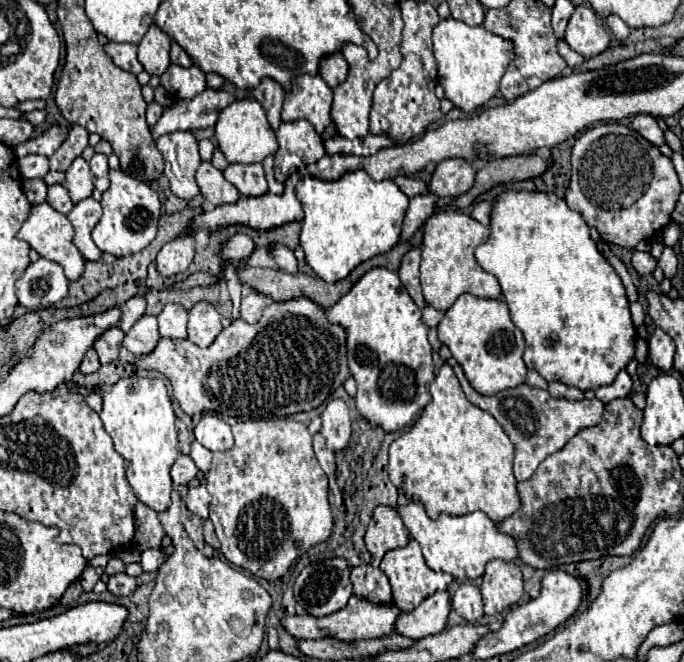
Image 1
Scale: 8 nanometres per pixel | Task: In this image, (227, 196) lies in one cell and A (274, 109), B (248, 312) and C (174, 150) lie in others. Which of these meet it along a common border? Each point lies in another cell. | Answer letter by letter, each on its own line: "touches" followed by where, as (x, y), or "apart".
A: apart
B: apart
C: touches (195, 179)

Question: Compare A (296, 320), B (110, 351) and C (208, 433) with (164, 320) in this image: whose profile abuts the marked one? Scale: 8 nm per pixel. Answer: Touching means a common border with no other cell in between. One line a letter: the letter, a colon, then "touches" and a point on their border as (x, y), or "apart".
A: touches (173, 338)
B: apart
C: apart

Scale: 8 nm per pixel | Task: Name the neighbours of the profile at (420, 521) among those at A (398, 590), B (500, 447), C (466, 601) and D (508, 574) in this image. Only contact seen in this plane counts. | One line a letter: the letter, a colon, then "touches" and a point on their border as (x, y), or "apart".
A: touches (427, 564)
B: touches (452, 514)
C: touches (467, 581)
D: touches (495, 558)

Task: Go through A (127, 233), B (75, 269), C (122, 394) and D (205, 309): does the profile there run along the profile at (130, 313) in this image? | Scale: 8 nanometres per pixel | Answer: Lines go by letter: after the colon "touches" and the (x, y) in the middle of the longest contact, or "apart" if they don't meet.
A: apart
B: apart
C: apart
D: apart

